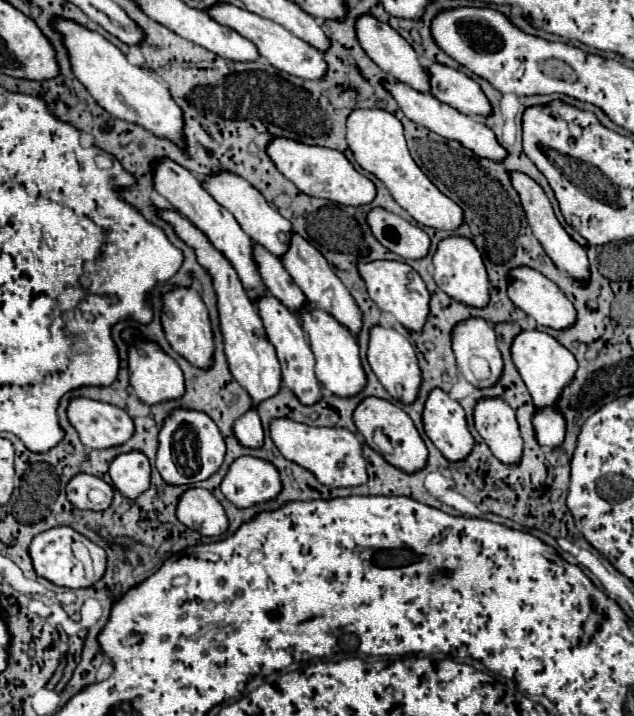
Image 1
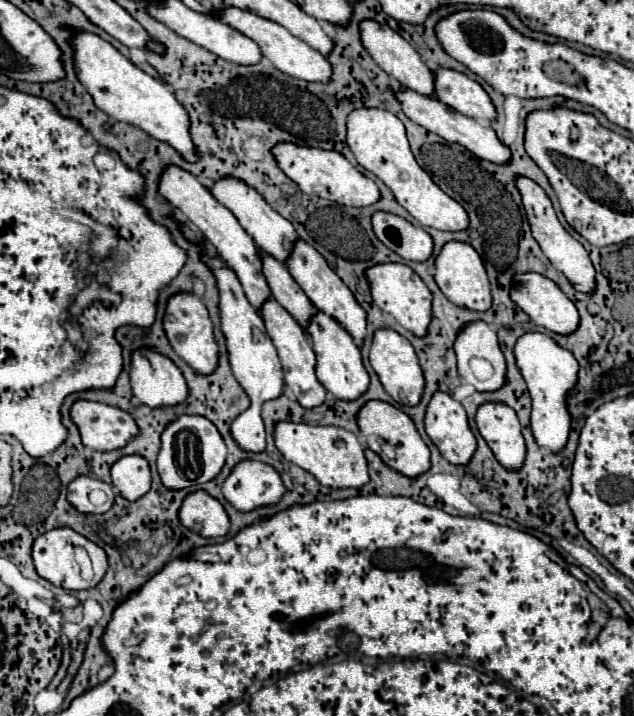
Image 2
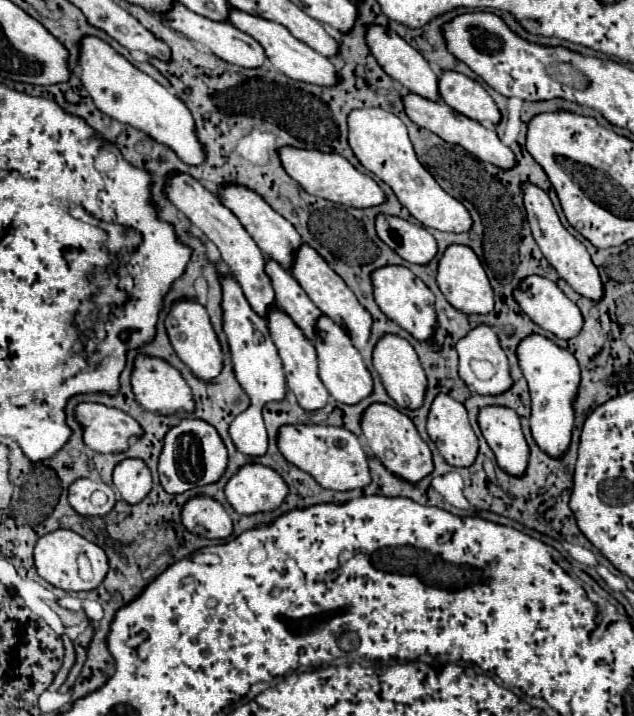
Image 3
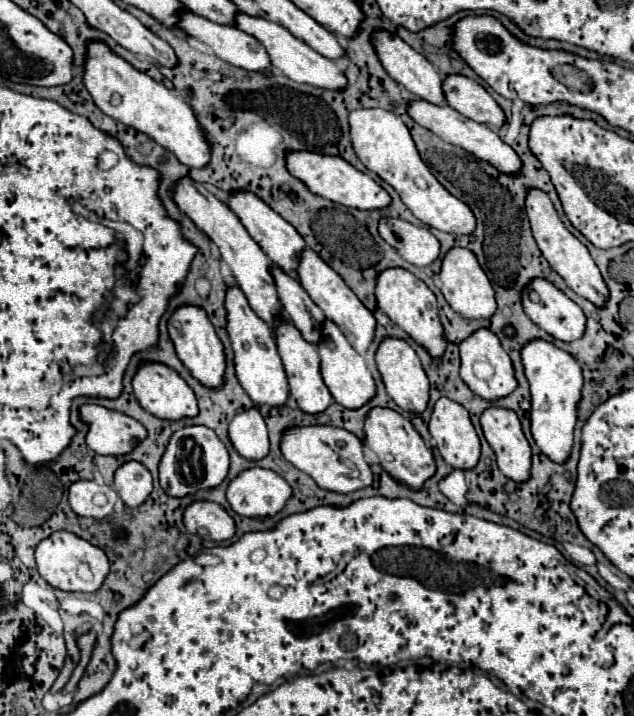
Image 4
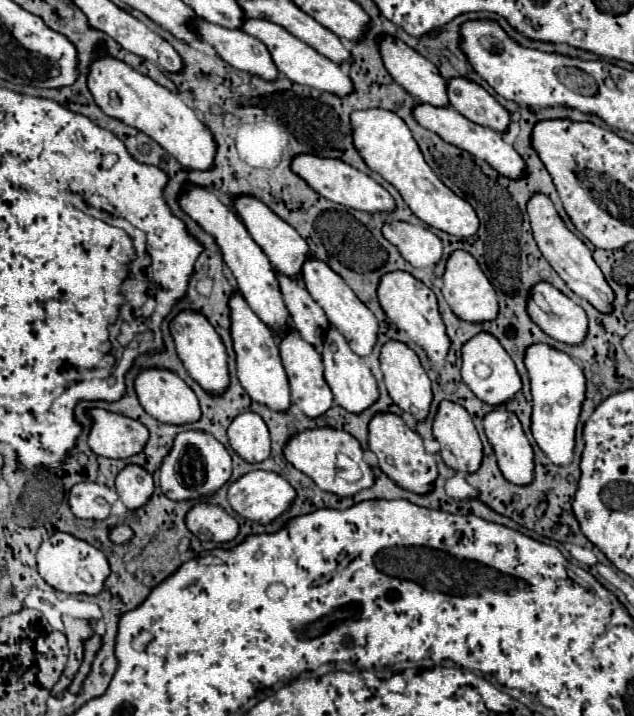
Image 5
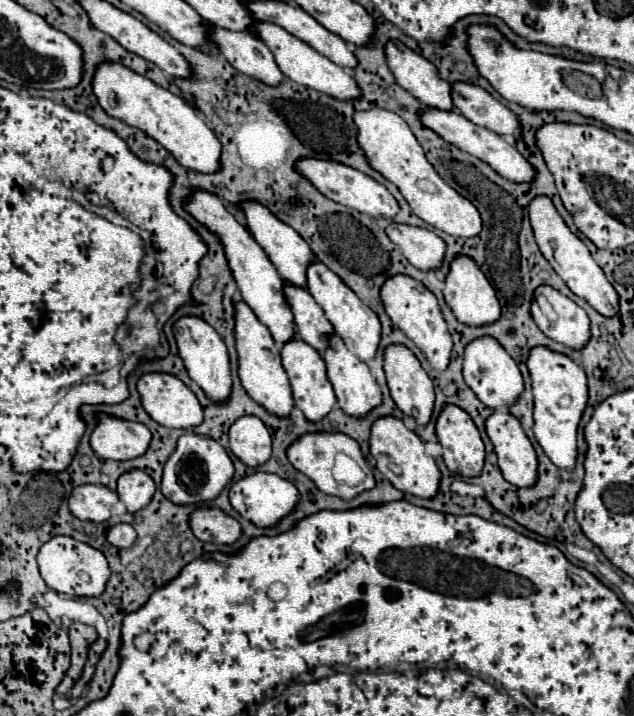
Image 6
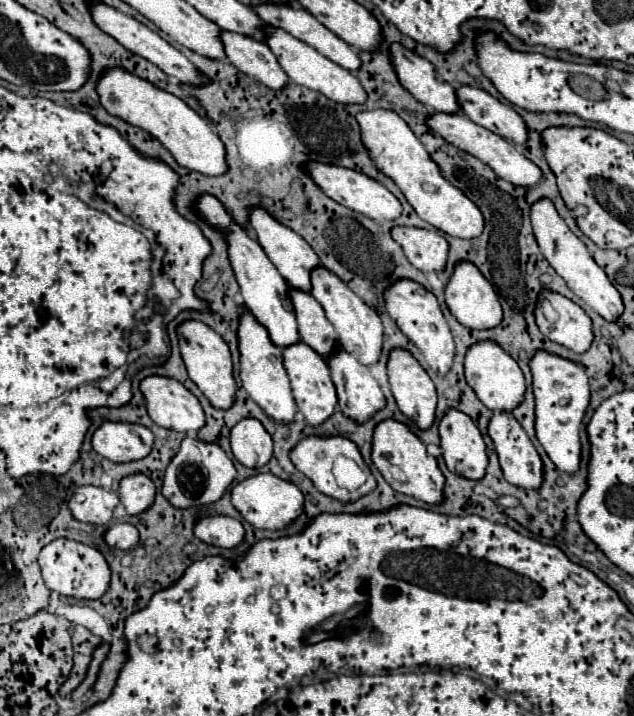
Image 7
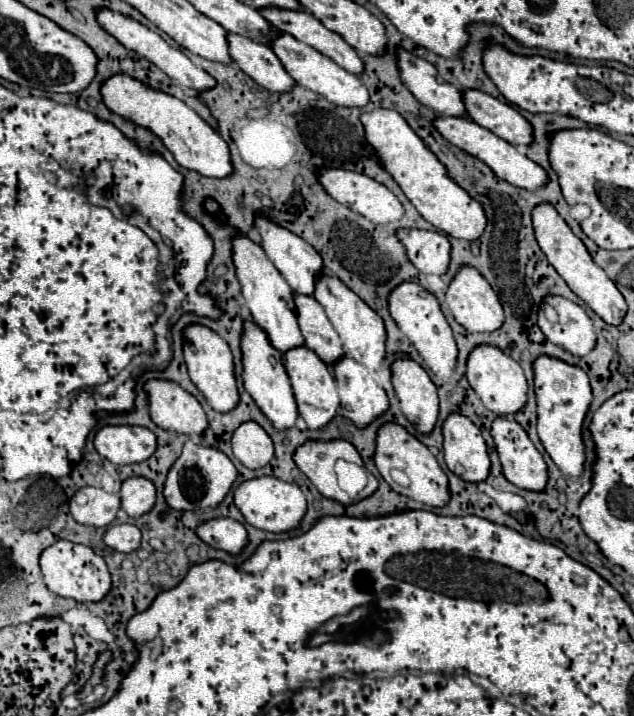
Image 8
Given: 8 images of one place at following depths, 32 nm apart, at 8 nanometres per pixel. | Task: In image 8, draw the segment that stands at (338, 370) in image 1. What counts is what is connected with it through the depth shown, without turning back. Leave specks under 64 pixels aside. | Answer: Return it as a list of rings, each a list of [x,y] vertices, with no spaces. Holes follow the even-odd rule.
[[[342,358],[338,362],[334,362],[334,378],[338,382],[338,394],[340,394],[340,414],[350,418],[350,422],[356,428],[366,428],[368,424],[372,424],[378,416],[382,416],[388,410],[388,396],[386,392],[372,380],[370,372],[360,366],[356,360],[352,358]]]

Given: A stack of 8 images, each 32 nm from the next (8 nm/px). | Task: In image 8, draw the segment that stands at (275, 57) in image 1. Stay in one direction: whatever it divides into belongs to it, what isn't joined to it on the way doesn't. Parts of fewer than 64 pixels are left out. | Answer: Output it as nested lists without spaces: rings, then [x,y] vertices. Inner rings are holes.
[[[280,34],[276,40],[272,40],[272,50],[274,54],[280,58],[280,62],[284,64],[284,68],[288,70],[288,74],[304,88],[324,96],[328,102],[336,104],[336,106],[346,106],[346,108],[360,108],[366,106],[370,96],[368,90],[364,88],[362,80],[350,72],[346,72],[344,68],[340,68],[336,62],[332,62],[330,58],[326,58],[324,54],[320,54],[318,50],[314,50],[312,46],[292,38],[290,34]]]

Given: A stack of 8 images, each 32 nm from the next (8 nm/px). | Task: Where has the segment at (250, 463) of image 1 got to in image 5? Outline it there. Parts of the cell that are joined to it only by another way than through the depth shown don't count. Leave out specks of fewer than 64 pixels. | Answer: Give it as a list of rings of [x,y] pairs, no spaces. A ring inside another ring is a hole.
[[[266,470],[248,472],[242,478],[238,478],[236,482],[232,482],[228,488],[228,500],[230,500],[232,508],[242,518],[258,522],[258,524],[270,524],[272,520],[276,520],[280,514],[284,514],[290,508],[294,498],[296,498],[296,490],[282,476],[278,476],[274,472],[266,472]]]

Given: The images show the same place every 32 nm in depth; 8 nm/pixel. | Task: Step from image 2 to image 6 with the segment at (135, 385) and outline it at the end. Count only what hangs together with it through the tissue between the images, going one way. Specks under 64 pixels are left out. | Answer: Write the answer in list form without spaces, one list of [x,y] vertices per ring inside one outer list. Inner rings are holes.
[[[144,374],[138,380],[138,392],[142,396],[142,404],[150,418],[166,428],[178,428],[178,430],[192,430],[202,424],[204,414],[198,398],[192,394],[188,386],[184,386],[182,380],[170,374]]]

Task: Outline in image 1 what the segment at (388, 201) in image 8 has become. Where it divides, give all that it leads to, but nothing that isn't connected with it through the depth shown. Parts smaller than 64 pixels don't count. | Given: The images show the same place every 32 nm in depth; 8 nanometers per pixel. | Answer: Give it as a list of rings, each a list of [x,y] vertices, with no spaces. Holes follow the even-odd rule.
[[[276,138],[268,146],[268,156],[276,164],[276,168],[296,184],[296,188],[308,196],[328,198],[336,204],[344,206],[364,206],[376,198],[376,186],[372,180],[362,176],[342,152],[322,148],[322,146],[306,146],[302,142]]]

